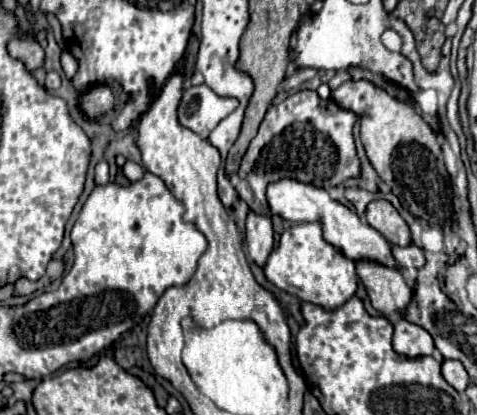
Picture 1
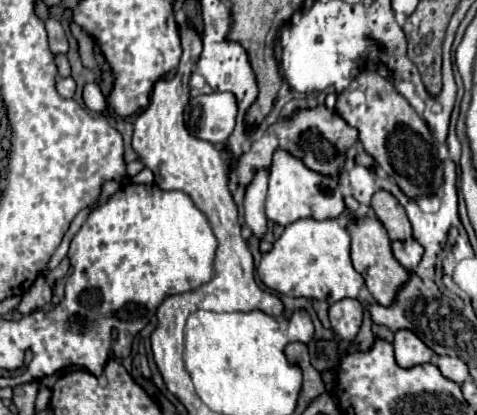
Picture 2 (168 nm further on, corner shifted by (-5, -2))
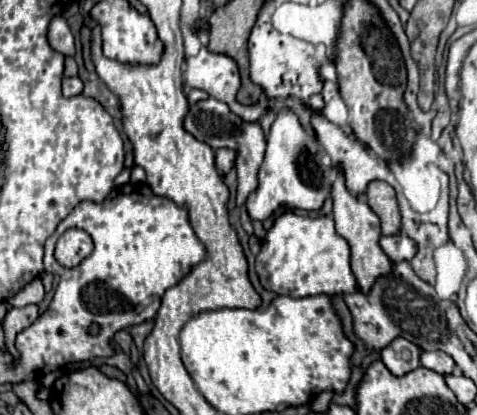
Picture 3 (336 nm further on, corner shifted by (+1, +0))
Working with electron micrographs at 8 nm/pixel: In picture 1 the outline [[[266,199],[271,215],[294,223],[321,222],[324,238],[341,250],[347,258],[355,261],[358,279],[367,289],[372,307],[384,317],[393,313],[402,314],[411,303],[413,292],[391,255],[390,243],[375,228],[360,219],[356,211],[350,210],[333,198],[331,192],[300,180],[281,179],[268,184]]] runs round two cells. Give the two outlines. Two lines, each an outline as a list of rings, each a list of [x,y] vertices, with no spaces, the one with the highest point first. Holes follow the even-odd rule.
[[[281,179],[268,184],[266,199],[271,215],[294,223],[321,222],[324,238],[350,260],[374,260],[389,267],[398,267],[391,255],[390,243],[375,228],[360,219],[356,211],[333,198],[333,194],[328,190],[300,180]]]
[[[356,260],[355,267],[372,307],[384,317],[402,314],[411,303],[413,292],[405,282],[400,267],[389,267],[374,260]]]

